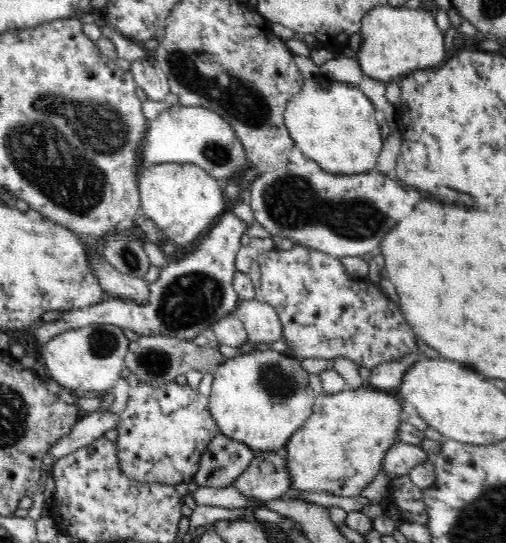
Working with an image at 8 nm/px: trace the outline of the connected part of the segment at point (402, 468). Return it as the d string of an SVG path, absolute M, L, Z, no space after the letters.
M397 442L386 453L382 467L389 478L408 476L410 470L431 457L418 445Z

